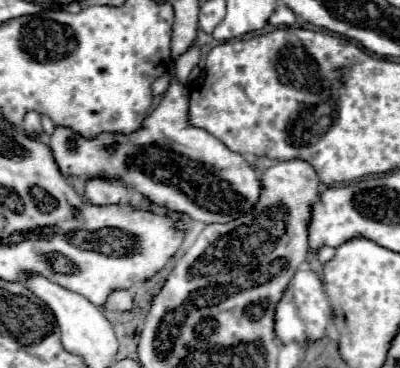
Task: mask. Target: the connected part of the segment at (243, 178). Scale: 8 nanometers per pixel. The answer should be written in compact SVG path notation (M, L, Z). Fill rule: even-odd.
M171 78L167 92L161 96L159 106L145 118L143 126L131 134L99 134L91 140L71 132L69 128L55 128L51 136L51 150L63 174L77 176L81 180L91 176L119 176L123 178L133 190L141 192L147 200L161 204L173 212L183 212L189 218L203 222L203 224L227 224L235 218L245 216L251 208L257 206L261 196L261 178L241 154L231 152L223 142L201 128L193 128L187 124L187 102L189 102L189 88L181 84L177 78ZM117 142L115 154L107 154L105 146Z

